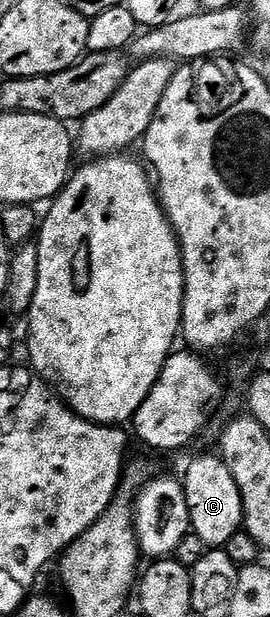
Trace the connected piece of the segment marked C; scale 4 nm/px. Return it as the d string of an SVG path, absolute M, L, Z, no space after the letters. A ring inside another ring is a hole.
M220 455L197 456L185 468L185 476L180 477L182 488L185 490L186 508L189 511L189 527L192 535L198 536L205 543L205 546L225 546L229 539L242 527L241 519L241 495L235 480L231 478L225 463Z

